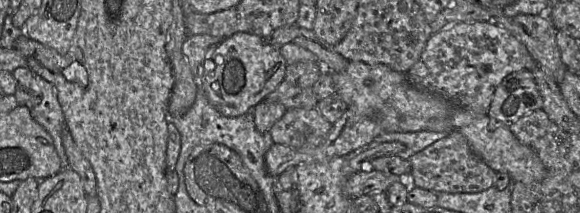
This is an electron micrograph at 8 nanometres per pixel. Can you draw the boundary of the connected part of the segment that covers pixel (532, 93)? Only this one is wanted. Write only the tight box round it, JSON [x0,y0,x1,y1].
[487,70,543,125]

